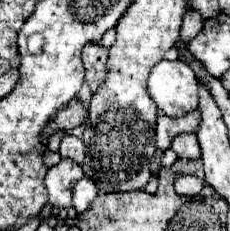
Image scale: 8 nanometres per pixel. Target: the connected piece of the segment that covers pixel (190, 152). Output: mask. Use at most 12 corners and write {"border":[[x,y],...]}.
{"border":[[179,134],[171,142],[177,158],[199,158],[195,134]]}

